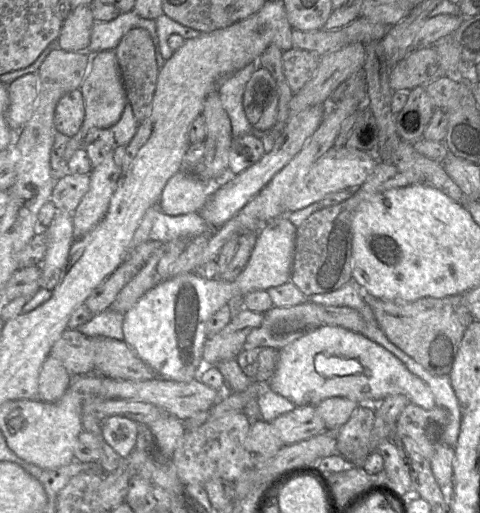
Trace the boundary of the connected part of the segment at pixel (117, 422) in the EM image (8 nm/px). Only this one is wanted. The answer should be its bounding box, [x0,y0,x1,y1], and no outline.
[102,416,139,459]

